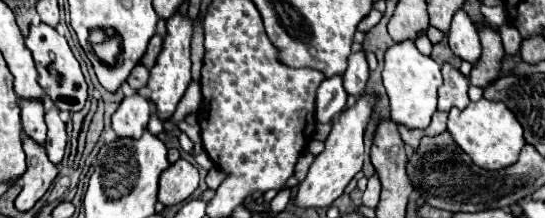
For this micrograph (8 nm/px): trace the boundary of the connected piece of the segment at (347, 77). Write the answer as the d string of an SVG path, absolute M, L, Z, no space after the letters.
M363 51L353 53L349 57L349 67L343 75L343 87L345 87L347 95L355 95L355 97L361 95L365 89L367 77L369 77L369 69L367 69L367 61L365 61L365 53Z

